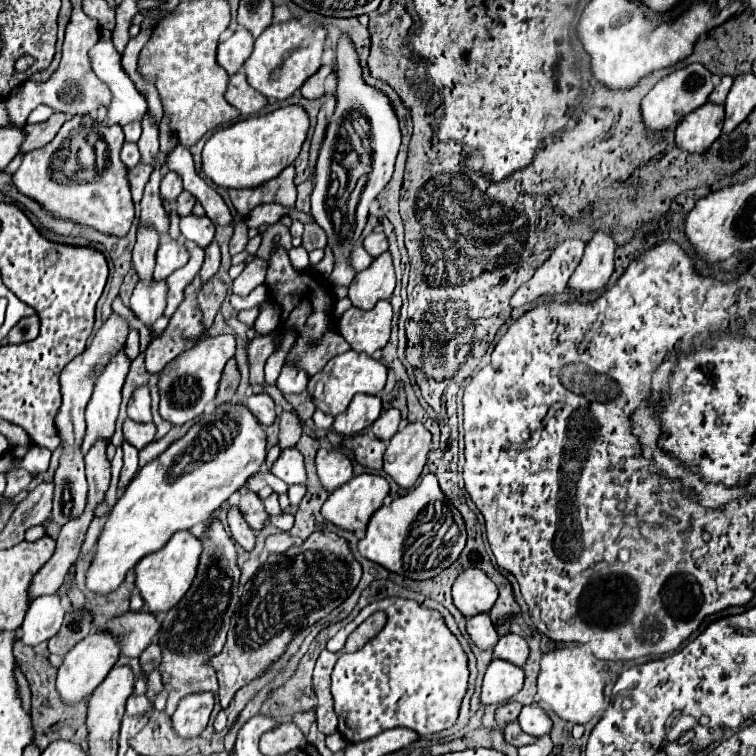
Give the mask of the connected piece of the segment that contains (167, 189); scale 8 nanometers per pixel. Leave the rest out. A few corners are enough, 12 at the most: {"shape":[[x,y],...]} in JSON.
{"shape":[[177,172],[162,177],[160,194],[175,202],[183,190]]}

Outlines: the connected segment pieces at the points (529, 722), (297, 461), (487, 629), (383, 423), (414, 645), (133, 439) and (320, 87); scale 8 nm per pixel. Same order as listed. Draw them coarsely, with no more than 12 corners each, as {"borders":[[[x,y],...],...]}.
{"borders":[[[523,706],[517,722],[537,738],[551,732],[539,706]],[[287,448],[273,470],[285,484],[303,484],[303,454]],[[489,614],[467,618],[467,634],[477,648],[499,640]],[[391,408],[373,422],[371,430],[387,442],[401,422],[399,410]],[[373,602],[385,628],[333,668],[338,731],[451,728],[465,652],[437,610]],[[123,422],[123,440],[137,450],[151,444],[155,424]],[[321,66],[311,80],[301,86],[305,98],[321,98],[325,94],[325,78],[333,66]]]}

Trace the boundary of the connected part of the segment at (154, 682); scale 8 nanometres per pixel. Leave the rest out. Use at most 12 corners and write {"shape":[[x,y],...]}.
{"shape":[[157,670],[149,674],[147,698],[153,706],[155,696],[163,690],[161,674]]}

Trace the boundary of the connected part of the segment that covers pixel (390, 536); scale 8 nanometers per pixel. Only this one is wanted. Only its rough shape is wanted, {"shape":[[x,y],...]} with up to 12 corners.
{"shape":[[427,474],[381,506],[359,554],[411,580],[465,548],[459,510]]}

